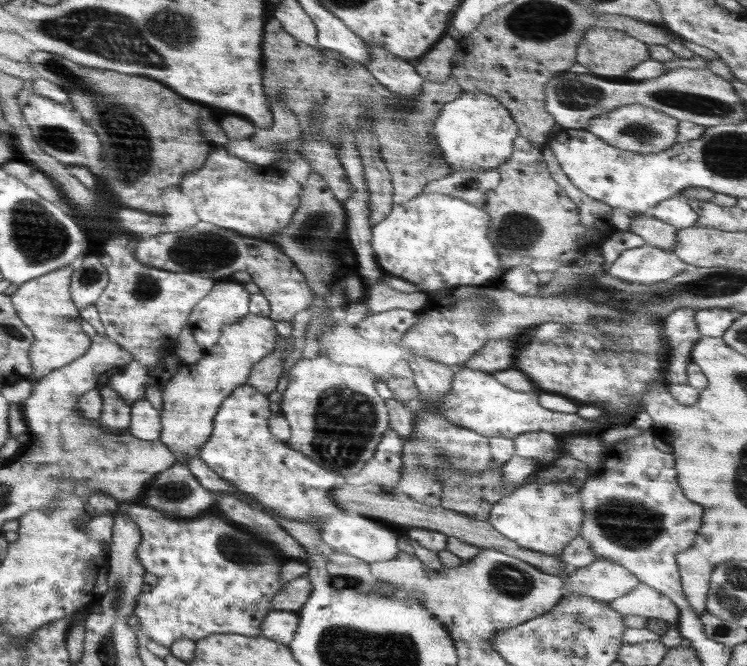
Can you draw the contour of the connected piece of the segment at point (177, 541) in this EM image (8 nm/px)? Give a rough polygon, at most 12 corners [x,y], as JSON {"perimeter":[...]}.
{"perimeter":[[138,502],[142,638],[260,635],[283,558],[226,518]]}

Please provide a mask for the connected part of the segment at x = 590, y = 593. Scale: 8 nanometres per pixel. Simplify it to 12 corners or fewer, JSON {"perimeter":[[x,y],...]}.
{"perimeter":[[596,559],[574,571],[565,594],[609,603],[640,580],[620,564]]}

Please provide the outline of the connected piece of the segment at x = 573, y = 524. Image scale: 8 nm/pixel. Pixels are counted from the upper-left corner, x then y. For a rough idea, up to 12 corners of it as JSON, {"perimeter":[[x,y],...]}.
{"perimeter":[[524,484],[494,504],[503,537],[559,555],[582,527],[580,487]]}

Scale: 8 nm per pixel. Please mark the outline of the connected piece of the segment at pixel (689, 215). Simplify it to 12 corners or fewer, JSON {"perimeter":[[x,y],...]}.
{"perimeter":[[680,196],[650,207],[677,229],[696,226],[697,212]]}

